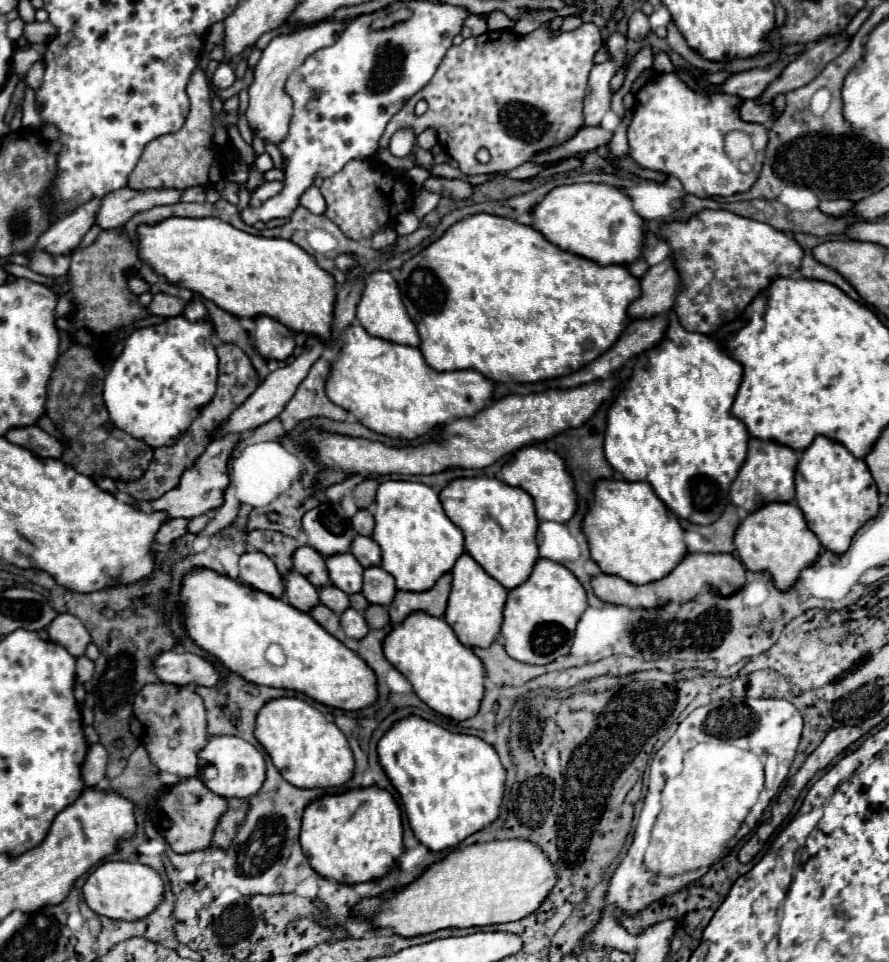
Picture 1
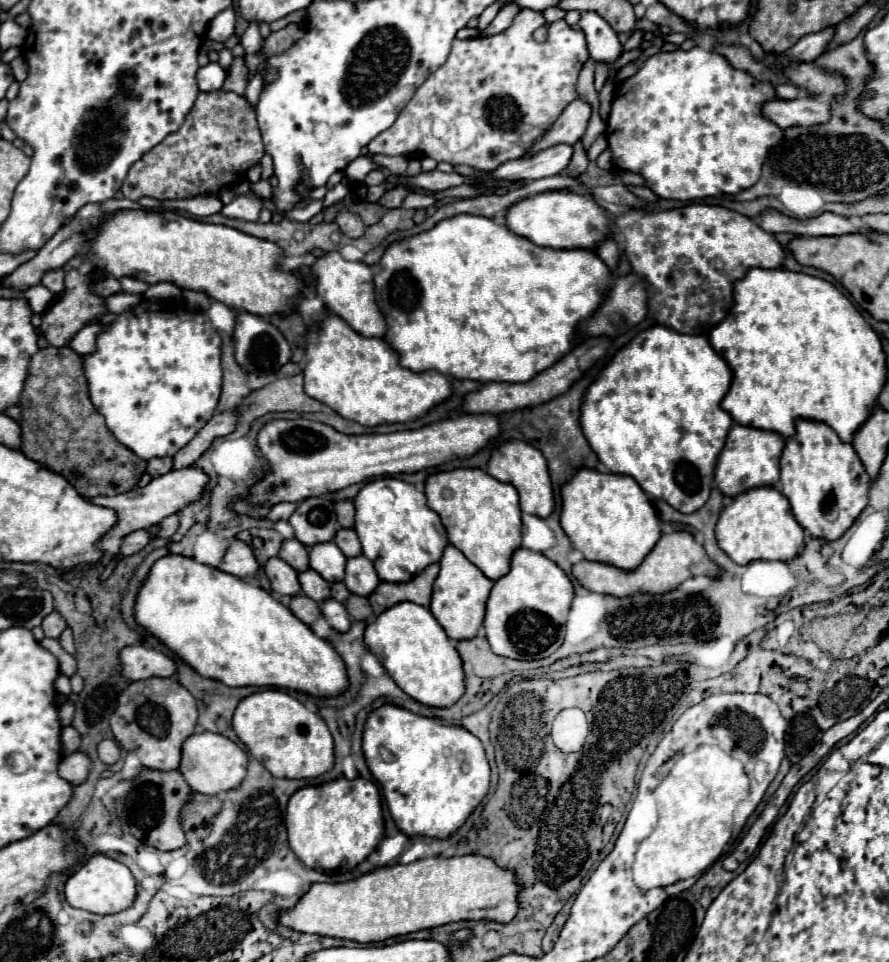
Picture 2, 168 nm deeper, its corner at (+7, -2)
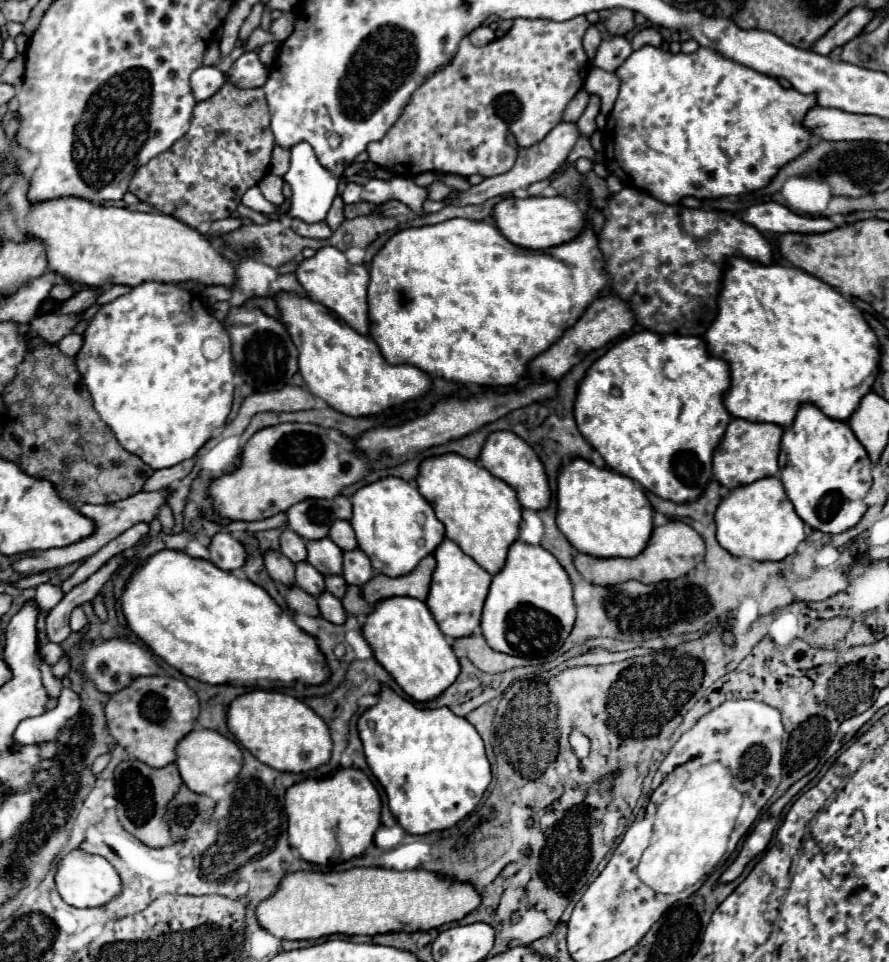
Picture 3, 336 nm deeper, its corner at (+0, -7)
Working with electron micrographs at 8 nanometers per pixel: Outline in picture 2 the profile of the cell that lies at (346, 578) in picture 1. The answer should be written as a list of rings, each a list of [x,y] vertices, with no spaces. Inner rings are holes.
[[[320,542],[314,546],[308,546],[310,556],[310,568],[314,568],[328,584],[334,580],[342,580],[346,556],[334,542]]]

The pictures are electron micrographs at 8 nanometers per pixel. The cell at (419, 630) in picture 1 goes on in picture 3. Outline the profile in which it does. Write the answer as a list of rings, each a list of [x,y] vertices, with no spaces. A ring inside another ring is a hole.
[[[391,597],[377,603],[375,611],[367,615],[363,623],[363,637],[385,671],[411,699],[419,703],[439,697],[449,689],[449,685],[453,685],[453,681],[457,681],[457,673],[461,671],[459,659],[447,637],[437,629],[437,621],[433,621],[429,607],[419,599]]]

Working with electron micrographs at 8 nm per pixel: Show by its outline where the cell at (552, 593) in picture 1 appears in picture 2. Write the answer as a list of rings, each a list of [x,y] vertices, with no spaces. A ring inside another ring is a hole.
[[[528,548],[514,550],[508,574],[494,580],[486,600],[484,632],[492,652],[514,660],[538,660],[556,652],[564,640],[572,598],[574,586],[570,578],[550,558]]]

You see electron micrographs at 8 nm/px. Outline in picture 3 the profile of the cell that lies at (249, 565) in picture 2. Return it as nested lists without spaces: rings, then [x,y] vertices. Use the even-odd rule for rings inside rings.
[[[217,533],[211,541],[211,563],[223,571],[237,571],[245,565],[247,553],[243,545],[229,533]]]

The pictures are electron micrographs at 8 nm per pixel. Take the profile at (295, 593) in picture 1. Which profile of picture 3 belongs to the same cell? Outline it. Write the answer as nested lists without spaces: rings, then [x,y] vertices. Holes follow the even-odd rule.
[[[279,551],[265,553],[265,567],[267,567],[267,573],[271,575],[273,581],[283,583],[285,587],[295,585],[295,565]]]

